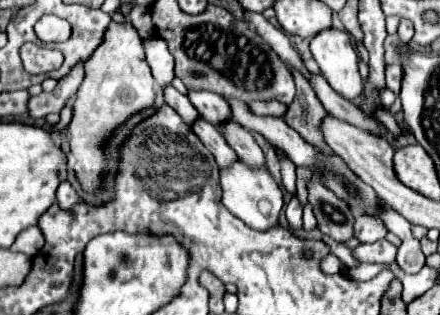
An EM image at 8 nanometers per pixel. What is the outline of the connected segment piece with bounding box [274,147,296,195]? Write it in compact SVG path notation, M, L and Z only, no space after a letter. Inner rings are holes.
M276 147L274 150L280 161L282 185L294 195L296 193L296 166L284 151Z

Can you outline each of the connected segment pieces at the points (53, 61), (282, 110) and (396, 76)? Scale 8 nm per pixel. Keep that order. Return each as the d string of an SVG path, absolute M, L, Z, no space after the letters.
M25 43L21 47L23 65L30 74L46 74L55 71L63 63L63 55L57 49L45 49L35 43Z
M251 101L249 107L261 115L279 115L279 117L283 117L289 109L285 103L279 101Z
M387 65L385 75L387 75L387 87L389 87L395 95L399 95L399 91L401 91L401 81L403 81L403 67L401 67L401 65Z

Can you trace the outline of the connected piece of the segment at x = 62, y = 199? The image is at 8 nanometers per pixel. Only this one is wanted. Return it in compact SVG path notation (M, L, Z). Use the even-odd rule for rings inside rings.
M63 181L63 183L57 187L57 203L59 203L59 207L71 209L77 201L79 201L77 191L71 187L69 181Z

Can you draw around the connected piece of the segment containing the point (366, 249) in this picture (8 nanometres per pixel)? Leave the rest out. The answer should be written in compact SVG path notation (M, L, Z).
M381 239L377 243L369 243L369 245L359 245L353 249L355 257L359 261L369 261L369 263L389 263L397 257L397 247L393 243L389 243L387 239Z

